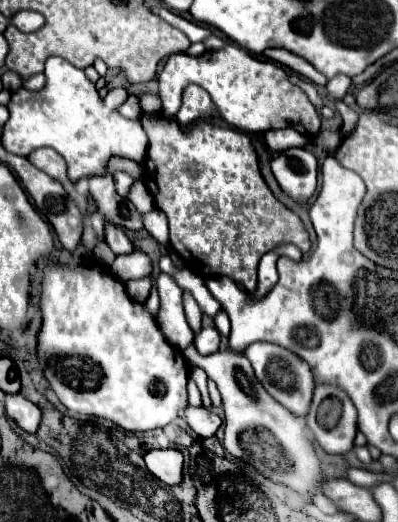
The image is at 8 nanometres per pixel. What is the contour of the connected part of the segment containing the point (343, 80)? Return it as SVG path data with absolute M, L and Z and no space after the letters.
M339 74L339 76L331 78L325 88L327 88L327 92L329 92L333 98L343 98L343 96L349 92L349 86L351 86L351 78Z

